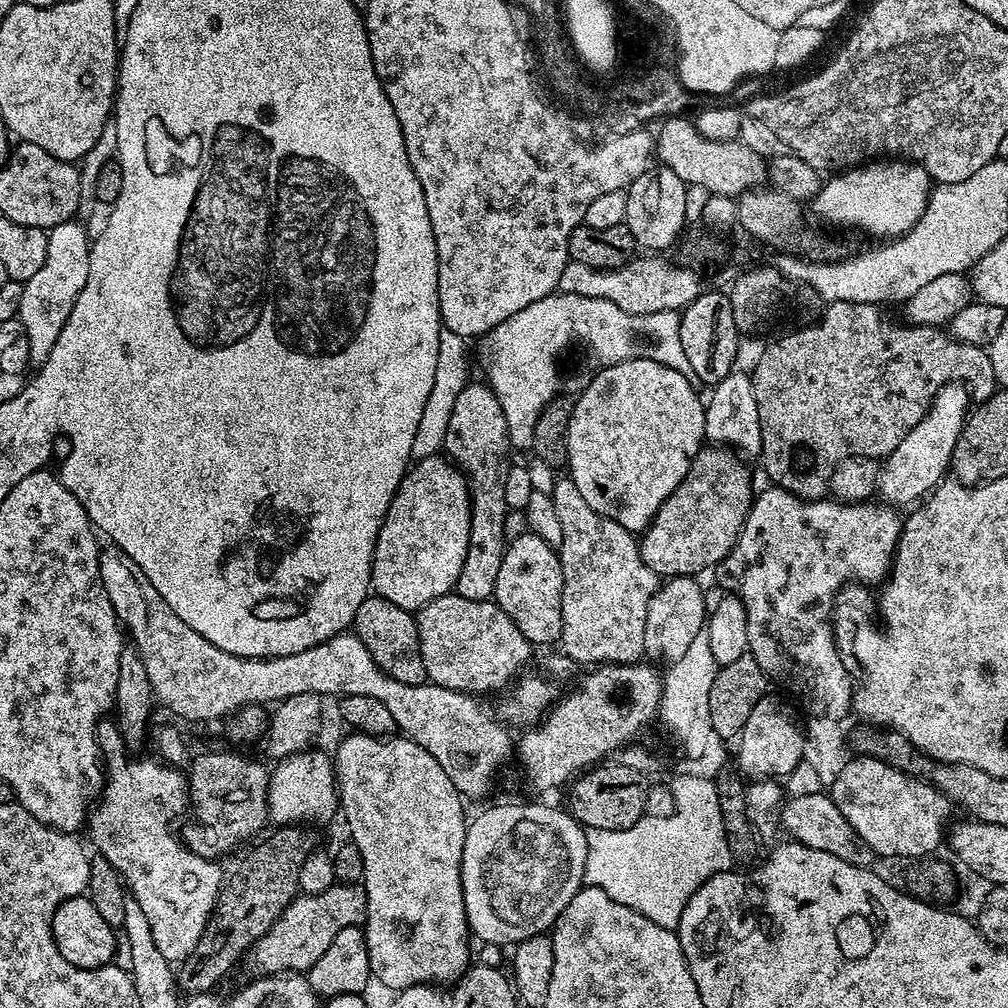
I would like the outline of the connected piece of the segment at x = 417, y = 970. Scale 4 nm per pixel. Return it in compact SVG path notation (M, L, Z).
M348 734L344 741L336 748L336 782L338 785L338 804L342 809L342 816L348 819L348 832L351 843L358 846L358 854L362 854L362 866L364 867L364 879L362 887L366 898L366 918L363 922L364 937L366 938L366 950L370 958L370 970L372 976L380 984L385 984L391 990L409 988L415 984L431 984L433 986L455 985L470 967L468 960L468 919L466 918L466 902L462 894L462 846L466 842L466 816L464 820L464 804L460 791L450 782L446 770L434 762L434 754L422 750L418 742L409 740L403 735L396 734L391 738L378 736L365 736L363 734Z

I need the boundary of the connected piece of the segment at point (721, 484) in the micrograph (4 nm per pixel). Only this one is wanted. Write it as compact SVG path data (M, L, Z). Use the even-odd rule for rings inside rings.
M704 446L692 460L682 482L662 502L658 514L644 529L638 543L642 562L661 578L695 577L703 568L719 565L726 559L752 508L752 476L733 449L727 446Z

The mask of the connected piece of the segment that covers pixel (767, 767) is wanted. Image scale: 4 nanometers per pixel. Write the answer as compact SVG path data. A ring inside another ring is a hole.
M770 692L758 700L746 726L738 737L737 771L746 778L783 778L803 763L804 733L789 706L782 704L777 693Z

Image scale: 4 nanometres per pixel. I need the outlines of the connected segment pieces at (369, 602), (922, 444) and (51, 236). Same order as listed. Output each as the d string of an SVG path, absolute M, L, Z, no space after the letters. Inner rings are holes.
M375 594L368 595L362 606L358 606L354 634L364 643L366 650L370 650L375 664L390 678L403 684L423 684L428 680L426 666L422 666L415 615L402 610L402 606L394 606L394 602L386 602L386 598Z
M963 383L944 384L922 421L902 438L881 467L878 492L885 503L898 508L917 503L943 481L942 476L946 476L951 467L954 446L964 428L971 400L969 389Z
M75 219L47 229L47 234L46 262L42 262L42 270L38 270L34 278L23 281L19 315L29 339L29 361L36 366L50 358L50 350L54 350L54 342L58 342L58 334L62 334L62 326L66 326L66 318L70 318L70 310L74 310L74 302L78 302L78 294L82 294L82 286L86 286L92 253L88 231Z

